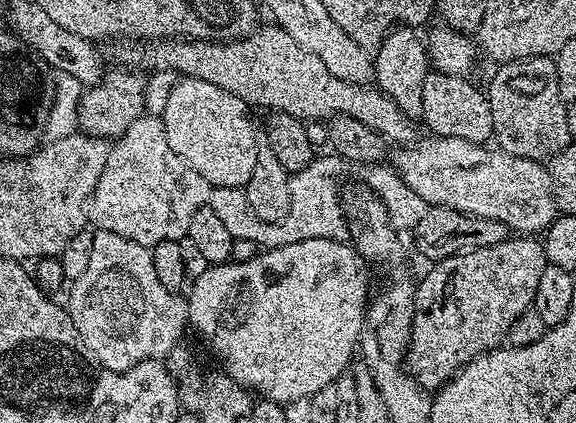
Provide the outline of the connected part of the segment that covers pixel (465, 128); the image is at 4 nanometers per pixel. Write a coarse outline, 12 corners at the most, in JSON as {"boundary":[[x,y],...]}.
{"boundary":[[430,71],[420,120],[438,137],[493,137],[484,88]]}

